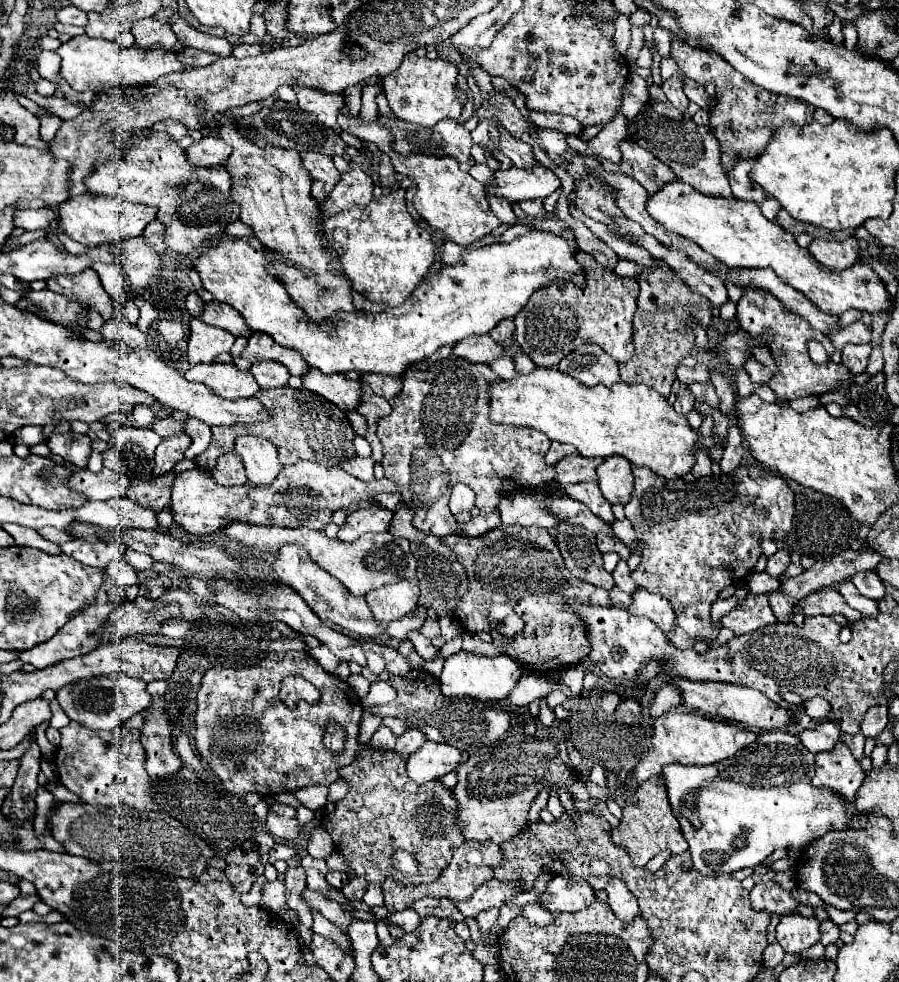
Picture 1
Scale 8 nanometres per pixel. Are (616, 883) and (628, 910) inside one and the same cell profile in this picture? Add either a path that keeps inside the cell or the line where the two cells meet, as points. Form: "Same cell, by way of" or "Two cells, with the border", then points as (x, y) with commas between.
Same cell, by way of (618, 897)

